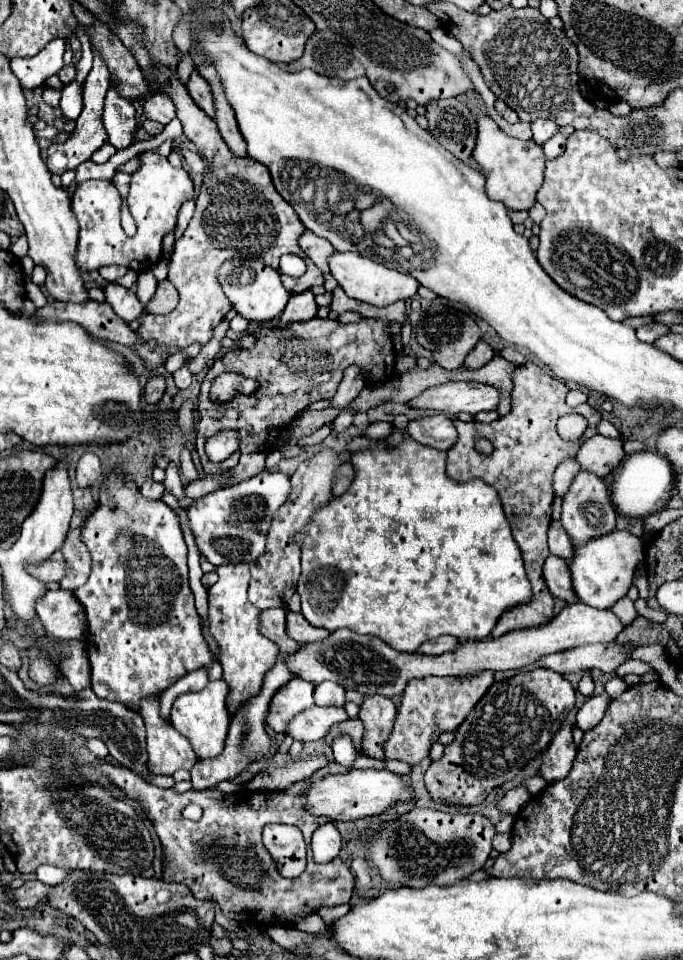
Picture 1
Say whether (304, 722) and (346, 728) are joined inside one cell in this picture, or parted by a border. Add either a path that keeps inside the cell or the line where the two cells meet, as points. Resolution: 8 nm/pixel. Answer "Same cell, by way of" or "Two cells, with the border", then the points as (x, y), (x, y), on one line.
Two cells, with the border (324, 739), (327, 736), (327, 733), (329, 733), (329, 731), (335, 725), (343, 723), (343, 721), (347, 721), (348, 718)

